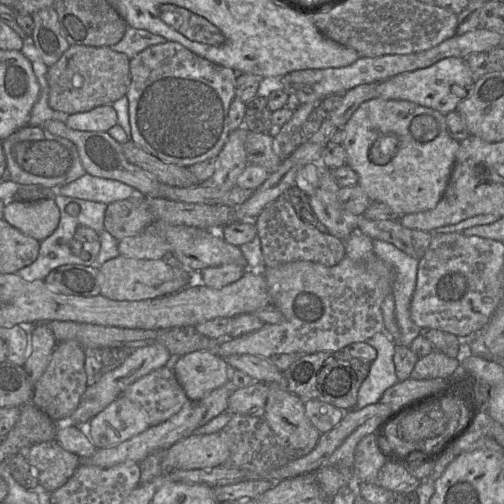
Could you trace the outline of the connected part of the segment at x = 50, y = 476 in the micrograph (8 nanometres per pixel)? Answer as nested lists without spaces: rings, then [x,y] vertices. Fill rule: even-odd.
[[[56,440],[30,446],[25,452],[40,489],[53,492],[63,486],[81,464],[81,459],[63,449]]]

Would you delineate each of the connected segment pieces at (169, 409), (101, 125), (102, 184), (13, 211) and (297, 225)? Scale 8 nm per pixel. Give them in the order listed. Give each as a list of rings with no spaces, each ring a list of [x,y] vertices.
[[[167,366],[136,380],[120,396],[140,405],[148,415],[150,426],[166,421],[188,401],[174,371]]]
[[[107,104],[87,112],[66,115],[64,122],[74,130],[107,132],[117,124],[117,113],[112,105]]]
[[[87,173],[71,183],[56,188],[56,191],[63,196],[102,202],[106,205],[138,194],[135,188],[125,183]]]
[[[50,197],[34,202],[11,199],[5,203],[3,219],[41,242],[56,230],[60,211]]]
[[[286,194],[266,206],[255,219],[255,225],[262,247],[263,267],[276,267],[295,261],[334,266],[345,257],[343,240],[305,223],[297,215]]]

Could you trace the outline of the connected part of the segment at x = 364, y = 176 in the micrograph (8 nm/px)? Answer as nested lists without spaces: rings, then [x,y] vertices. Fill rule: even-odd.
[[[375,97],[355,110],[344,130],[342,145],[347,153],[346,164],[358,174],[358,185],[371,202],[384,203],[402,216],[433,209],[439,203],[447,188],[460,145],[450,136],[444,114],[410,101]]]

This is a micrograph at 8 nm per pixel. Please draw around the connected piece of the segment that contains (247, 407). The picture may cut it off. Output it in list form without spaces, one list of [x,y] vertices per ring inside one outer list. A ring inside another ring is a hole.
[[[253,381],[247,387],[235,389],[228,399],[227,411],[230,414],[263,417],[268,391],[268,384],[259,381]]]

